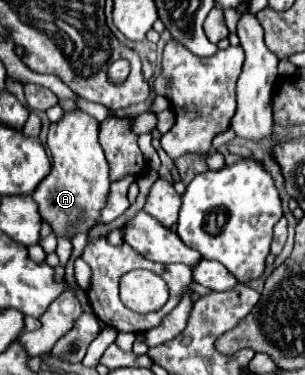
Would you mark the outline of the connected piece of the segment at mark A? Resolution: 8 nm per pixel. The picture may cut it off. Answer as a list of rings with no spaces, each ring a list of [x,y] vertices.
[[[79,108],[65,112],[59,122],[49,126],[47,148],[53,156],[53,168],[47,174],[47,178],[39,184],[39,190],[35,190],[33,200],[39,204],[41,216],[51,224],[51,228],[57,232],[57,236],[67,234],[69,238],[73,238],[77,232],[87,230],[95,224],[99,210],[105,206],[105,196],[109,192],[109,168],[107,168],[103,148],[99,144],[99,122],[97,122],[97,118],[89,116],[87,112],[83,112]]]

